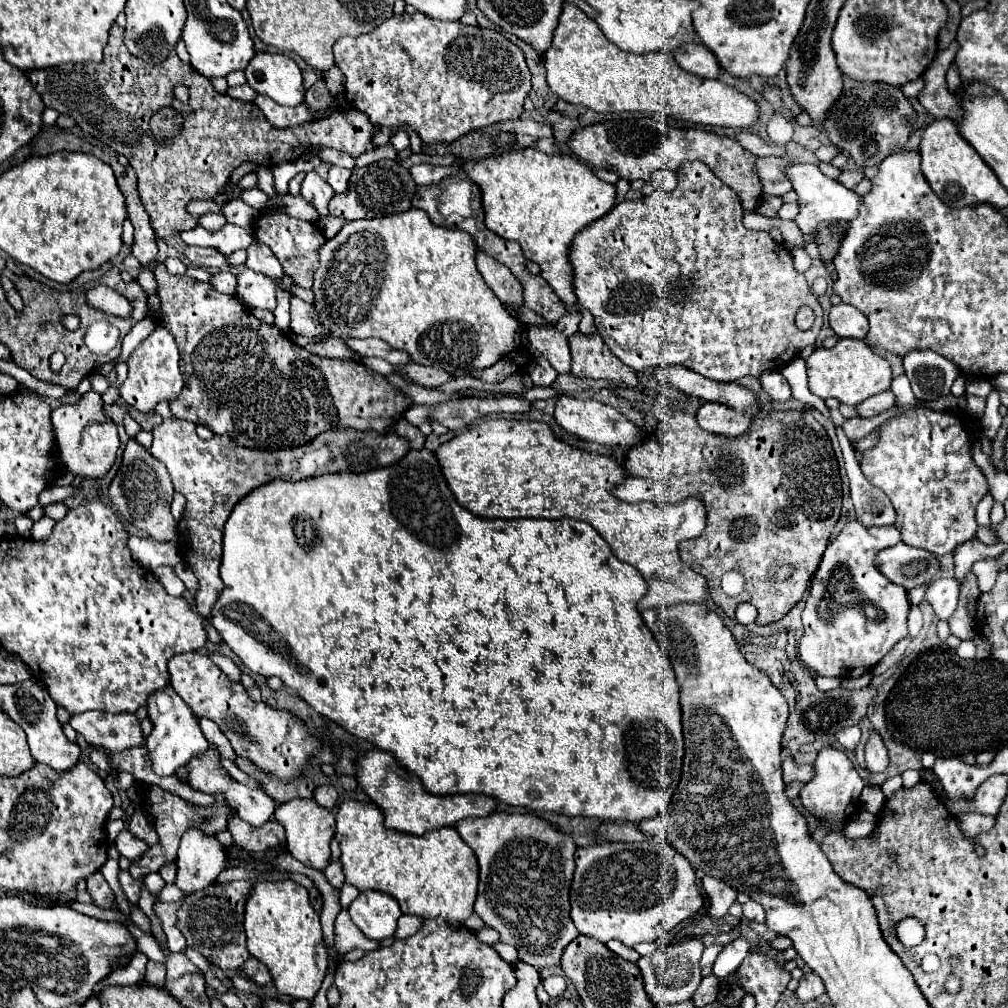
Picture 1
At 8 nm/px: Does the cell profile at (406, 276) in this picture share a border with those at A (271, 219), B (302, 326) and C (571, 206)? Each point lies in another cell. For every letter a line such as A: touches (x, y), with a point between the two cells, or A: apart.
A: touches (318, 264)
B: touches (319, 320)
C: touches (520, 336)

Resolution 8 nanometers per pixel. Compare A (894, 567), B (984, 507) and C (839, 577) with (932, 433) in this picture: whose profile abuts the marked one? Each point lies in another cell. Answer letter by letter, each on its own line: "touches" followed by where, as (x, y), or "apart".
A: touches (919, 548)
B: touches (977, 506)
C: touches (899, 530)

